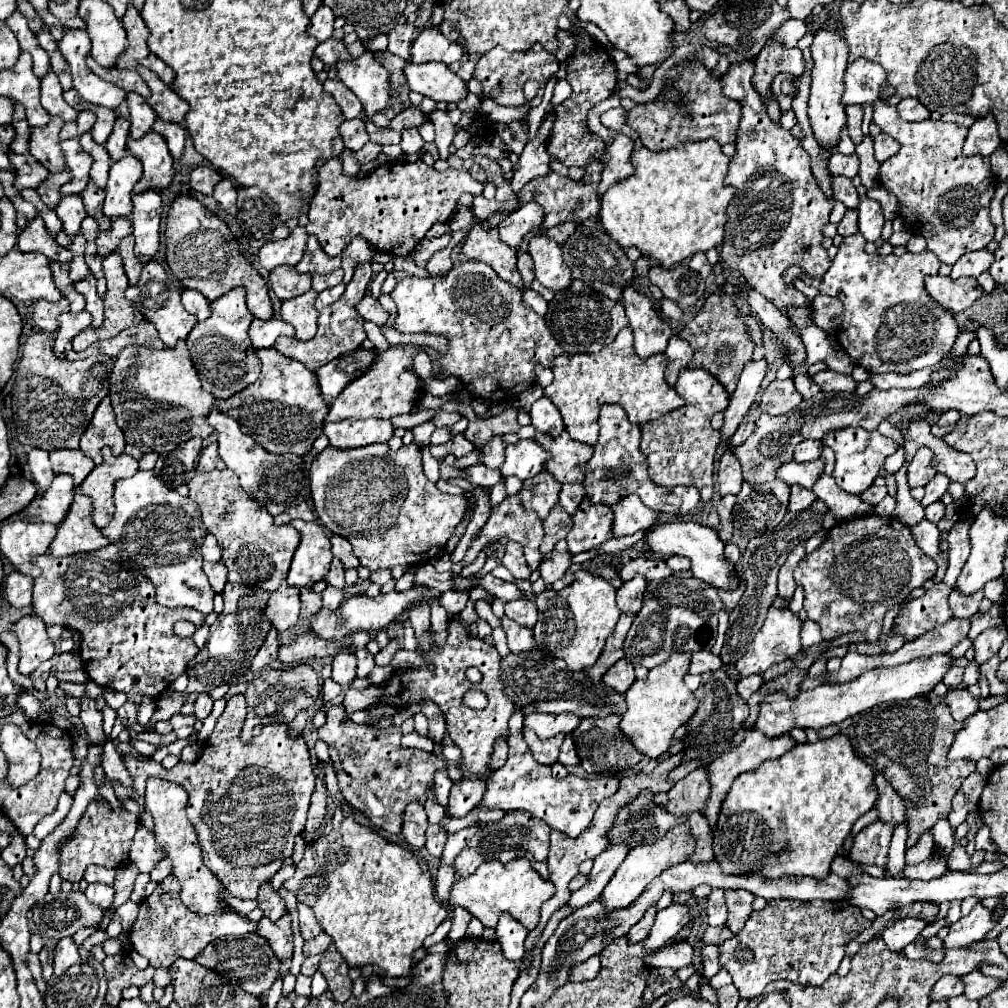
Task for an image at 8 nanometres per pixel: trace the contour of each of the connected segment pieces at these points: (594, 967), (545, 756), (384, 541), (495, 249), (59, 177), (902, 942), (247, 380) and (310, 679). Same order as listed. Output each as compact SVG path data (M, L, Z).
M593 955L591 959L587 959L585 963L575 965L575 969L571 971L571 981L589 981L595 979L595 975L599 973L599 957Z
M523 729L523 735L525 735L525 741L533 753L533 757L543 763L543 765L553 765L557 761L557 755L559 755L559 747L565 739L565 735L555 735L551 739L539 739L531 729Z
M376 443L368 445L366 447L357 447L357 449L335 449L335 447L327 447L325 451L321 451L313 463L311 463L311 469L309 469L309 481L311 481L311 497L313 497L313 505L315 505L315 511L321 519L321 523L331 531L331 533L337 533L345 539L351 541L353 545L353 553L355 557L359 559L361 565L365 565L369 571L375 571L375 569L391 569L395 565L423 565L427 563L429 559L433 559L437 553L441 553L445 549L445 543L449 541L449 537L453 535L453 529L457 527L457 523L463 519L465 515L465 497L455 497L455 495L445 495L441 493L435 483L431 483L425 475L423 475L423 463L421 463L421 453L419 453L419 447L415 443L409 443L409 445L401 445L397 451L391 451L386 443Z
M477 221L461 243L461 255L491 265L501 279L521 287L521 275L515 267L517 251L499 239L497 227L487 227L483 221Z
M65 169L65 171L61 171L61 173L49 173L49 177L37 187L37 193L39 193L39 197L43 199L43 203L47 205L47 207L51 207L51 209L55 209L57 205L57 197L61 195L59 193L59 187L63 185L63 183L67 183L71 179L71 173Z
M905 917L905 919L899 919L895 921L895 925L891 927L885 927L881 931L881 939L885 941L885 945L891 949L891 951L899 951L899 949L905 949L905 945L913 943L921 929L925 927L927 923L923 919L915 919L915 917Z
M235 287L227 291L223 297L211 301L211 317L205 321L199 321L189 337L187 337L187 349L191 353L191 361L197 369L197 375L201 379L201 387L211 393L217 401L223 401L247 385L251 385L259 373L261 363L255 359L255 349L251 347L247 329L253 321L253 315L245 307L245 289Z
M297 665L291 669L265 669L255 681L251 683L239 683L233 685L231 693L243 693L247 699L247 717L253 717L251 713L257 711L261 723L259 725L267 725L267 723L291 723L295 719L295 715L301 709L313 707L315 699L319 695L319 681L317 681L317 671L309 665Z

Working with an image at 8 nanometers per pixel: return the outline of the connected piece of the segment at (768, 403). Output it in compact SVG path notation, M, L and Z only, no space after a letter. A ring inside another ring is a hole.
M775 379L765 389L759 407L767 415L785 415L785 413L793 411L799 403L801 403L801 395L795 389L793 379L785 379L785 381Z

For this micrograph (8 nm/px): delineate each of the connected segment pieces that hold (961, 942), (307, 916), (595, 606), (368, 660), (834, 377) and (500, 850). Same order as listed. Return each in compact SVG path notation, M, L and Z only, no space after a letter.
M977 903L967 917L961 917L949 927L949 935L943 939L943 943L951 949L967 947L973 941L985 939L985 935L995 927L997 921L999 917L993 909L985 909L981 903Z
M297 903L297 911L299 911L299 929L301 929L303 939L311 939L311 937L315 937L315 935L319 935L319 933L323 931L323 929L319 927L313 911L311 911L307 905Z
M577 571L573 583L569 583L561 591L547 589L539 593L535 597L535 605L539 607L539 619L533 627L537 647L547 655L563 659L567 667L571 667L571 671L591 667L597 661L605 639L615 629L621 615L615 605L615 593L617 591L609 581L589 571Z
M357 649L355 657L357 657L357 677L367 677L375 667L373 655L367 649Z
M829 369L820 371L813 377L813 380L818 384L822 391L855 391L855 381L853 377L847 377L847 375L839 375L839 373L833 373Z
M507 811L499 823L487 823L479 827L473 843L467 843L467 847L455 859L455 871L461 875L471 875L489 857L497 861L511 861L511 859L525 857L527 853L531 853L535 861L543 863L547 861L547 853L549 853L549 833L551 829L547 827L547 823L543 823L541 819L535 819L531 813Z

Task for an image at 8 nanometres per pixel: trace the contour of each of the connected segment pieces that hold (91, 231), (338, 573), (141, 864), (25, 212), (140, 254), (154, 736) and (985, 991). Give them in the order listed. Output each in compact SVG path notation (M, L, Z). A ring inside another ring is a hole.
M85 217L85 219L83 219L83 223L81 223L81 233L83 233L83 237L85 237L87 241L93 241L93 239L97 237L99 227L97 227L97 223L95 223L93 217Z
M339 559L331 561L331 569L325 577L325 583L335 587L335 589L343 589L345 587L345 577L343 577L343 563L339 563Z
M139 825L135 839L131 843L131 851L129 851L129 861L133 861L141 873L149 873L151 867L155 865L155 861L163 859L163 853L157 851L155 847L155 837L151 831L147 831L143 825Z
M9 197L9 199L11 199L11 203L15 205L15 211L17 211L17 227L23 229L27 225L25 221L33 219L37 215L37 209L31 203L23 201L23 199L13 199L13 197Z
M157 191L133 193L133 237L135 237L135 255L141 263L153 259L159 249L159 223L161 223L161 197Z
M127 729L131 737L135 739L141 739L141 741L147 741L147 743L153 743L153 745L169 745L175 741L175 733L169 733L169 735L161 735L157 731L145 731L145 733L135 733L131 729Z
M973 971L973 973L967 973L961 977L963 979L963 985L965 985L965 995L969 999L981 999L985 995L989 995L1001 981L999 979L993 979L993 977L985 977L981 975L979 971Z

